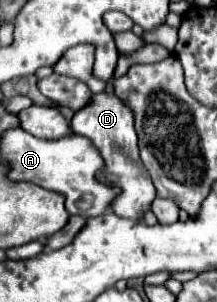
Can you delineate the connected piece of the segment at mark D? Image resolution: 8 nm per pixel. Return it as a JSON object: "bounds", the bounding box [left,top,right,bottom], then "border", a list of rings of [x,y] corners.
{"bounds":[70,93,156,221],"border":[[[98,93],[92,97],[90,105],[76,111],[70,125],[76,135],[92,139],[92,143],[100,151],[100,157],[104,157],[106,169],[100,171],[100,181],[108,181],[108,185],[116,185],[120,189],[120,195],[114,205],[110,205],[110,211],[118,217],[142,221],[144,213],[156,199],[156,187],[152,185],[152,179],[148,177],[148,171],[138,157],[138,137],[134,131],[132,111],[116,95]]]}

